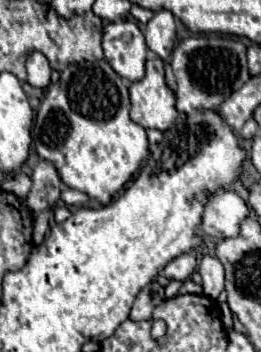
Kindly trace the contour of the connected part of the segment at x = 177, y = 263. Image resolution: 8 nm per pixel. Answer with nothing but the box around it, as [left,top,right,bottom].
[162,254,196,282]

